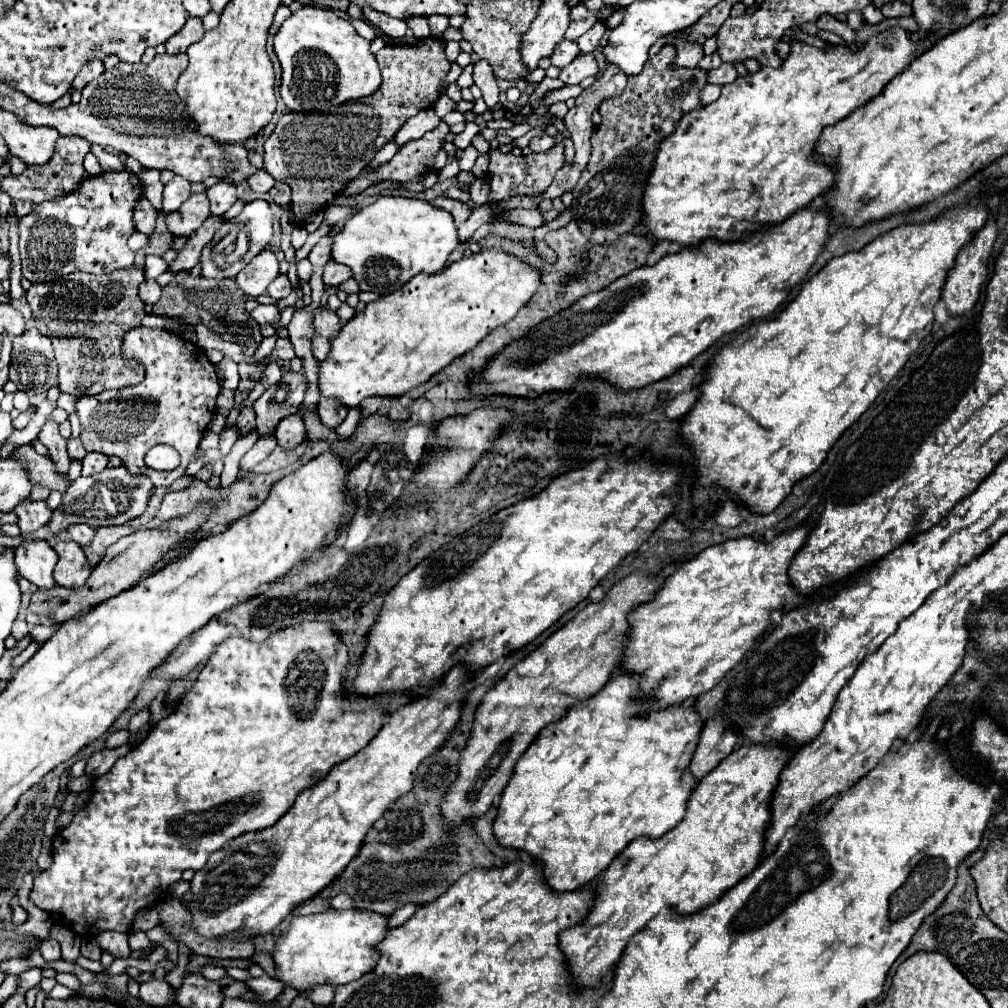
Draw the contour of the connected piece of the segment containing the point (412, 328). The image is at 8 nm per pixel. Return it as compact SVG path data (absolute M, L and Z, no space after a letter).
M496 250L464 256L438 274L414 276L400 290L366 304L366 310L356 314L338 336L332 338L330 354L320 362L318 390L324 398L336 398L346 408L360 408L362 400L370 396L402 396L424 384L454 358L472 350L492 328L512 320L512 316L528 304L536 286L540 286L540 274L532 266Z

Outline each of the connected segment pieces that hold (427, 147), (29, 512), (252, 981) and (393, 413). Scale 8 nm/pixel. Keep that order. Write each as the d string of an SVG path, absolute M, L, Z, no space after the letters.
M440 122L440 126L436 126L432 132L424 134L420 140L408 142L406 146L400 148L400 152L396 152L396 156L388 164L380 166L372 174L362 174L358 180L348 182L348 186L352 186L352 194L364 192L372 184L374 178L406 182L410 178L424 176L428 172L428 168L432 166L436 152L442 148L442 142L448 132L450 132L450 126Z
M24 500L16 510L18 514L18 526L22 530L22 536L30 536L32 532L36 532L40 526L44 526L48 522L48 516L52 514L50 508L46 506L46 502L28 502Z
M264 974L260 978L248 978L246 980L246 986L248 990L252 990L254 994L258 994L258 1004L264 1004L264 1002L272 1002L284 988L282 982L278 982L276 978Z
M392 398L392 400L388 400L388 404L390 404L390 418L392 420L408 420L410 418L410 412L408 409L403 406L400 406L400 400L398 398Z

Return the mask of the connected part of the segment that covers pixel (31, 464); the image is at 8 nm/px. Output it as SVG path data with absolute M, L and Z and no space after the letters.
M20 446L12 452L12 456L18 460L18 464L22 464L28 472L30 484L40 484L46 486L50 490L58 490L58 492L66 492L68 482L66 478L62 478L56 470L52 460L48 460L48 456L40 456L34 452L32 446Z

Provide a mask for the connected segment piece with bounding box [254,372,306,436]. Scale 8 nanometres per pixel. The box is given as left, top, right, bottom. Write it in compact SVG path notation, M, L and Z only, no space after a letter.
M286 372L274 388L268 388L256 402L256 430L258 436L274 434L278 422L290 414L300 410L304 398L304 374L302 372Z

